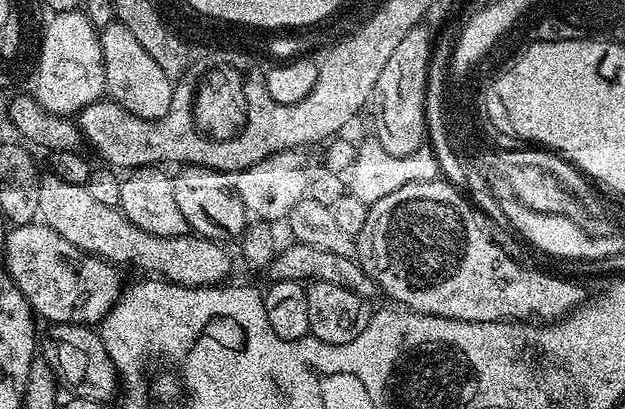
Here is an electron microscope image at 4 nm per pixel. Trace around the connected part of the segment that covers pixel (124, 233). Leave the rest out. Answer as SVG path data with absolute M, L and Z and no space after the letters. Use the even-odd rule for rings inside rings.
M51 171L46 172L41 178L39 187L39 199L41 200L40 220L51 231L59 231L67 243L84 250L85 253L93 253L104 261L111 261L118 267L134 265L142 269L142 274L156 275L174 285L220 285L226 280L229 273L229 253L224 244L210 241L208 237L186 235L183 237L156 237L147 231L143 231L131 219L127 219L118 207L107 207L107 203L97 201L87 192L85 185L67 183L67 179L59 179Z

